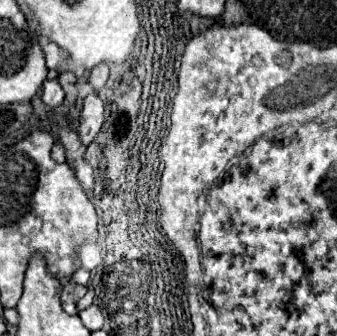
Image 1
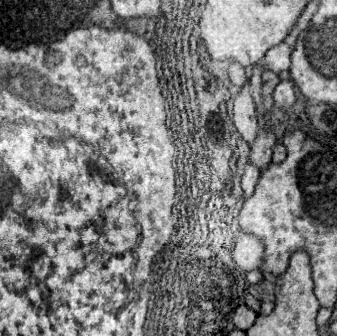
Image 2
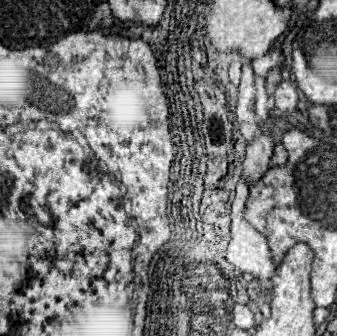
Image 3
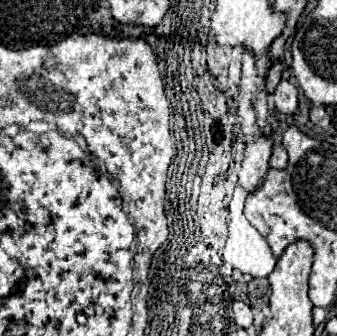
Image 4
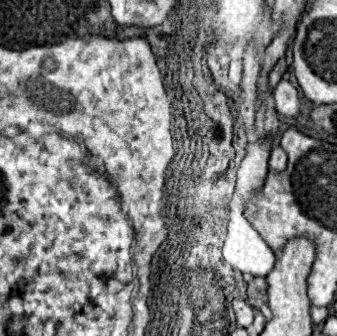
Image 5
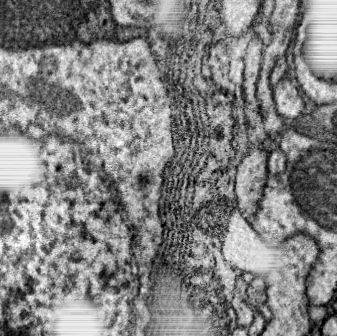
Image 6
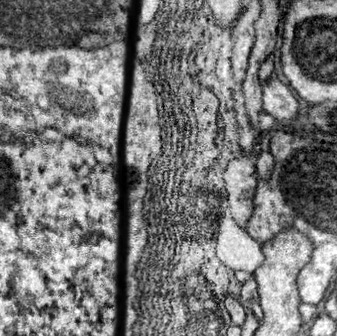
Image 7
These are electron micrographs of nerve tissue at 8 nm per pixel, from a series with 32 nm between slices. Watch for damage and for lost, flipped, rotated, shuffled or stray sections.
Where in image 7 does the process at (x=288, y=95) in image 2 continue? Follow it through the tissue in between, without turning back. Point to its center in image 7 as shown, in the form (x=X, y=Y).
(x=279, y=102)

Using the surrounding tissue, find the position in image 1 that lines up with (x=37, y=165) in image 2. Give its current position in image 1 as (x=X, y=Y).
(x=299, y=165)

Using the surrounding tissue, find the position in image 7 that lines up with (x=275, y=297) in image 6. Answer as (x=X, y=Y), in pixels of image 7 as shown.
(x=267, y=297)

